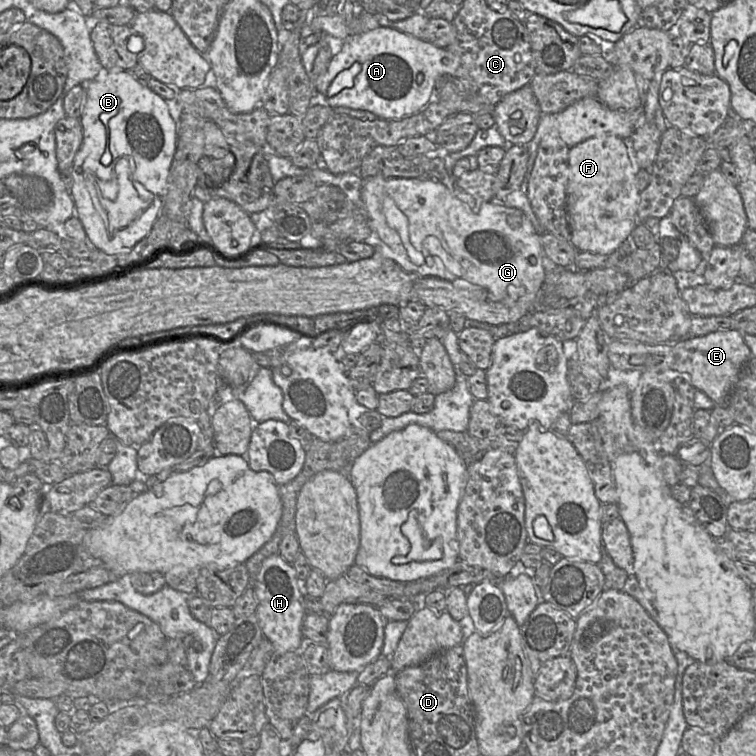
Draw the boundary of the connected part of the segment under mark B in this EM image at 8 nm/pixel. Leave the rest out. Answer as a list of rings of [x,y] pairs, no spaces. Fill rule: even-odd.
[[[102,69],[95,79],[82,85],[87,88],[80,116],[83,138],[74,157],[70,189],[75,215],[97,249],[111,255],[127,253],[150,232],[161,214],[170,166],[177,148],[178,124],[169,112],[168,101],[140,83],[129,70]],[[107,138],[112,160],[109,165],[103,165],[101,157]]]

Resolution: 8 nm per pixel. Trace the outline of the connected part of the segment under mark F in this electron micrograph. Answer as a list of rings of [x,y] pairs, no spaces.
[[[615,135],[589,138],[569,149],[566,214],[571,243],[579,252],[606,255],[638,225],[640,192],[624,140]]]

